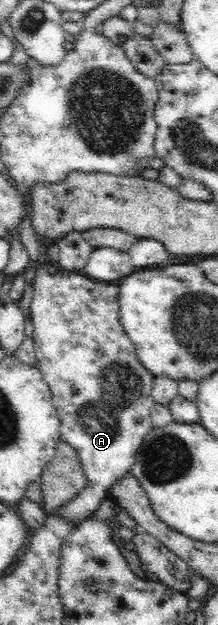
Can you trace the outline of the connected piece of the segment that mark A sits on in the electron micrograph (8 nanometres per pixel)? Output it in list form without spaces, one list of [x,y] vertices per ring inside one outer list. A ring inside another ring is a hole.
[[[37,266],[35,269],[30,305],[37,357],[35,368],[49,387],[55,415],[60,421],[59,436],[75,449],[87,479],[87,487],[76,498],[51,514],[76,521],[76,526],[86,520],[89,512],[99,508],[116,480],[130,472],[144,437],[154,428],[151,410],[155,402],[151,391],[155,379],[140,365],[132,342],[118,324],[118,304],[118,287],[110,286],[110,283],[94,281],[81,272],[58,271],[55,275],[49,275],[44,266]]]

